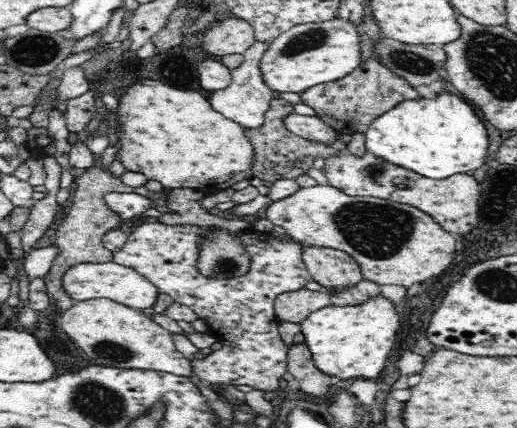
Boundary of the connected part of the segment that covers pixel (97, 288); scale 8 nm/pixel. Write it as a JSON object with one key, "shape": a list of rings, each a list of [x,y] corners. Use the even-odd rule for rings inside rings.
{"shape":[[[80,262],[68,268],[61,277],[61,287],[66,295],[73,300],[82,301],[87,299],[106,298],[120,302],[132,309],[143,310],[152,307],[156,303],[158,288],[135,269],[116,262]]]}

